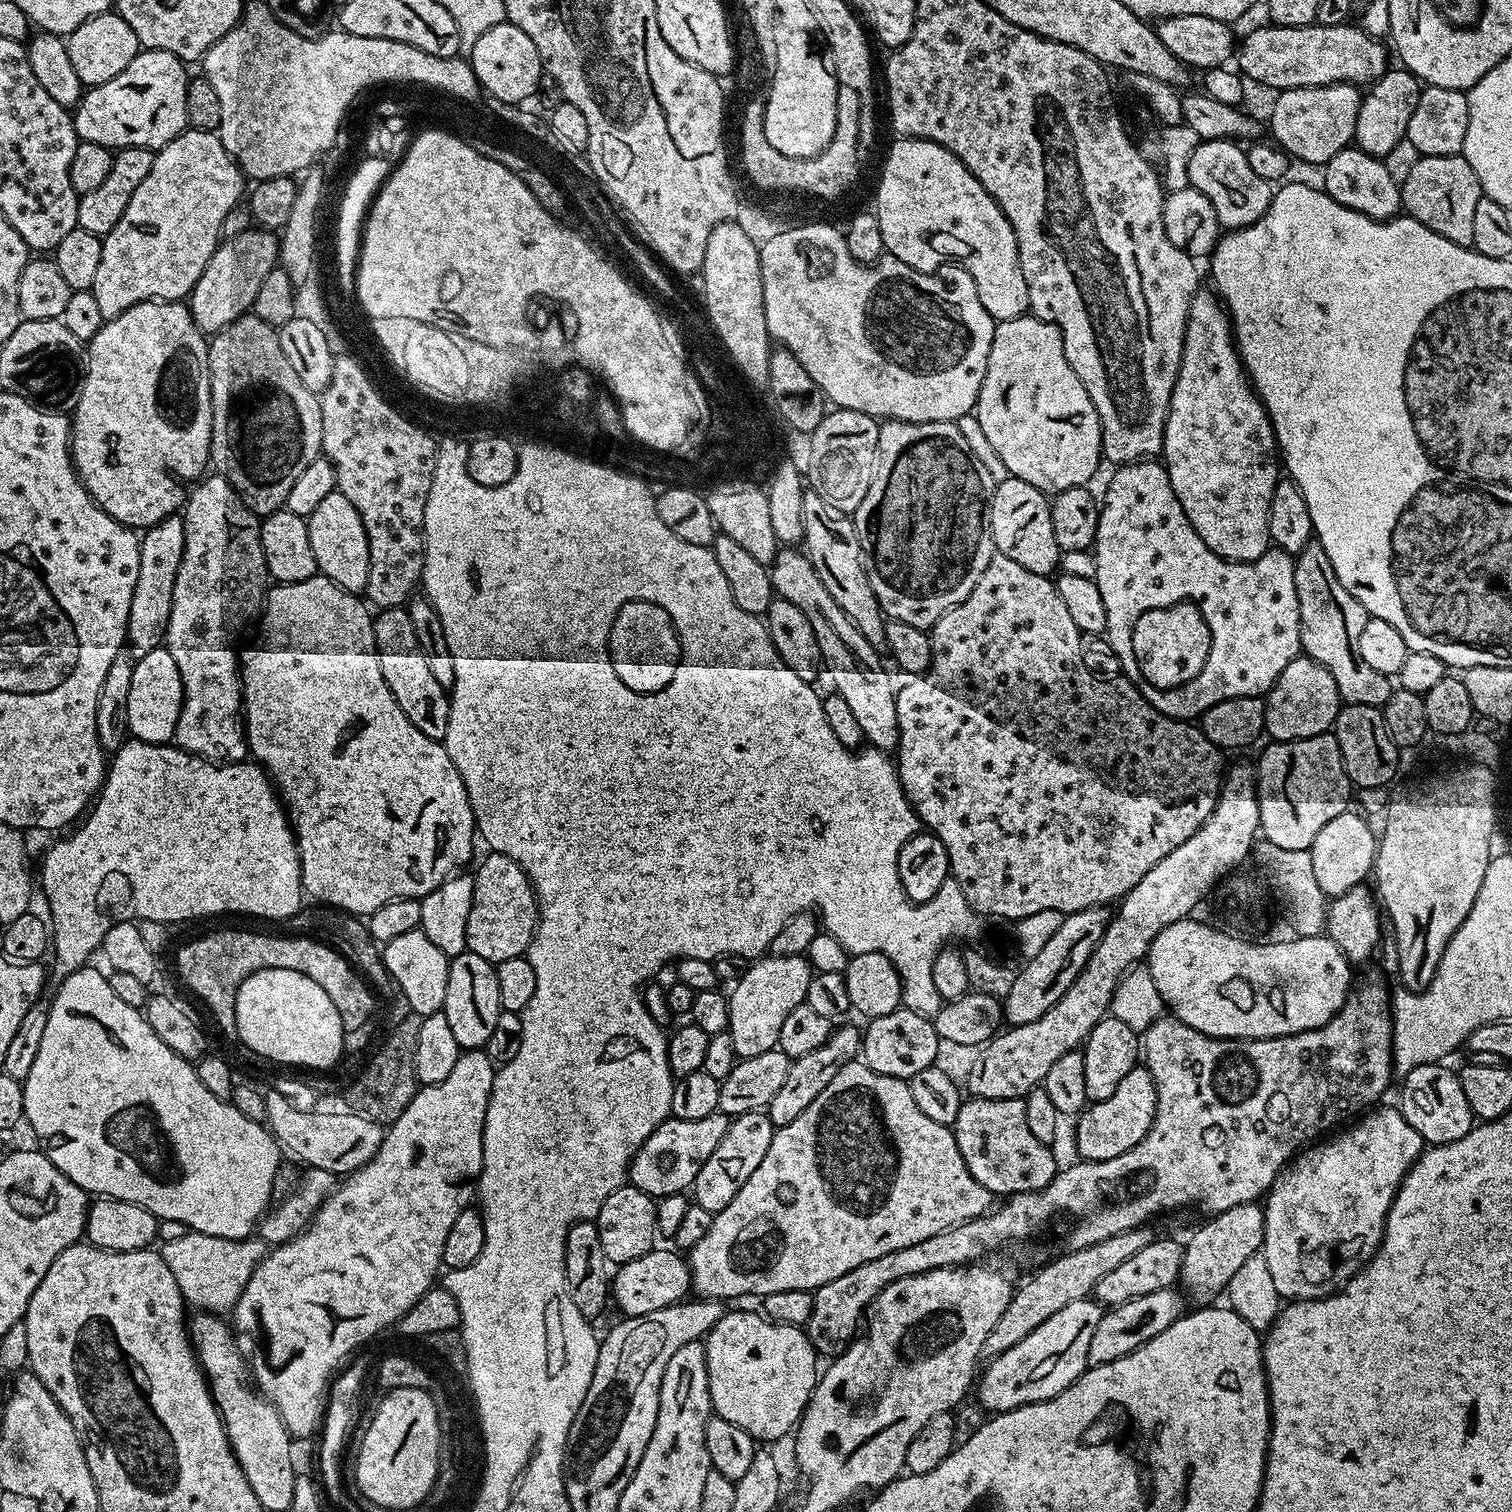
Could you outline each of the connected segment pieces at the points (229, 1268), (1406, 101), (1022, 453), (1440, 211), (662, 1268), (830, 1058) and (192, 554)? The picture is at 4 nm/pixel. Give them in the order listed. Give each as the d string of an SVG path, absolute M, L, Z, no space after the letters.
M191 1230L185 1237L163 1243L160 1248L161 1256L178 1282L185 1301L208 1314L224 1314L236 1306L254 1269L269 1251L270 1246L259 1236L234 1240Z
M1403 66L1389 67L1388 71L1363 93L1356 123L1355 147L1366 154L1388 158L1388 155L1407 137L1410 126L1410 114L1418 106L1422 91L1422 81Z
M1025 314L997 323L986 378L976 399L974 414L990 446L994 446L998 458L1006 462L1008 475L1022 478L1022 482L1030 482L1030 486L1045 494L1087 485L1096 467L1102 464L1100 419L1094 410L1094 402L1090 402L1086 386L1078 382L1078 374L1074 374L1070 362L1066 362L1064 339L1059 328L1034 315Z
M1420 156L1408 168L1400 184L1400 203L1407 215L1422 226L1442 234L1450 242L1472 248L1474 242L1474 210L1481 198L1480 183L1465 156Z
M653 1247L642 1258L634 1258L615 1269L610 1280L610 1296L614 1304L624 1311L625 1317L648 1316L654 1310L681 1303L689 1295L690 1273L687 1259L671 1247L660 1247Z
M841 1023L833 1031L830 1039L822 1046L818 1046L818 1050L810 1050L810 1054L802 1054L802 1058L792 1061L790 1074L786 1076L782 1090L778 1090L774 1102L770 1102L766 1110L773 1129L790 1126L790 1122L794 1122L794 1118L798 1118L798 1114L802 1114L802 1110L806 1110L806 1106L810 1106L810 1102L814 1102L814 1098L818 1098L818 1094L822 1094L822 1090L830 1086L834 1074L838 1074L840 1068L845 1068L847 1064L853 1063L861 1055L861 1029L859 1027L856 1029L852 1024L843 1024Z
M208 474L203 477L195 485L196 489L187 493L182 509L184 517L184 549L182 550L182 560L178 566L178 576L174 578L174 598L170 606L170 622L168 629L164 631L164 644L168 652L174 658L174 662L178 666L178 674L182 674L182 686L184 687L184 701L182 702L182 710L180 717L176 723L175 739L178 741L179 747L199 754L201 757L208 758L213 754L211 752L220 752L223 748L228 748L232 744L232 739L236 735L241 735L242 728L236 725L236 711L241 711L244 702L244 689L240 687L240 660L236 652L232 649L232 639L235 638L236 632L240 632L244 628L244 623L251 618L252 615L261 611L262 605L266 599L266 588L264 592L264 583L269 583L268 568L264 564L264 555L262 554L262 542L260 541L260 525L261 517L255 512L250 511L242 502L242 498L230 486L230 482L226 482L223 476L219 474Z

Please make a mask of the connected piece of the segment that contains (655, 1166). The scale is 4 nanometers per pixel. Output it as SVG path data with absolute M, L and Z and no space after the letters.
M719 1110L714 1114L706 1114L706 1118L693 1120L669 1118L662 1121L658 1130L654 1130L654 1134L650 1134L646 1142L642 1142L638 1154L628 1165L628 1180L635 1188L653 1198L681 1195L695 1185L698 1170L706 1166L706 1158L710 1158L718 1142L726 1138L729 1123L729 1117Z

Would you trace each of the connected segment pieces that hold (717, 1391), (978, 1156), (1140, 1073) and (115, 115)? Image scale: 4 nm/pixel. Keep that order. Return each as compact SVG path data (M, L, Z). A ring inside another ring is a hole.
M725 1311L703 1341L712 1411L715 1415L726 1418L726 1422L742 1426L742 1430L746 1430L746 1434L750 1434L757 1442L780 1440L799 1425L804 1408L816 1389L818 1353L809 1342L804 1328L796 1328L793 1324L779 1324L777 1320L770 1320L759 1311L756 1312Z
M965 1099L958 1110L954 1131L970 1174L993 1194L1001 1192L1001 1197L1007 1198L1015 1192L1039 1192L1056 1176L1056 1156L1049 1145L1034 1138L1026 1122L1023 1099Z
M1137 1066L1118 1082L1118 1090L1097 1104L1089 1103L1076 1121L1076 1152L1080 1160L1109 1160L1126 1154L1150 1130L1156 1117L1156 1083L1147 1067Z
M141 50L136 57L110 82L93 84L80 97L74 109L72 121L76 127L76 135L86 142L98 142L98 146L106 146L113 150L142 146L159 150L165 148L175 136L188 128L186 118L186 90L190 72L187 72L185 61L179 60L166 50Z

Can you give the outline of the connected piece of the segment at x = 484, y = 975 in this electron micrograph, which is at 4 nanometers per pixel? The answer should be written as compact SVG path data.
M467 950L451 957L446 982L446 1002L442 1010L461 1050L483 1049L498 1026L498 1014L502 1010L498 1002L496 965Z

